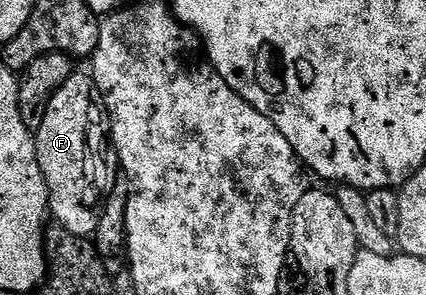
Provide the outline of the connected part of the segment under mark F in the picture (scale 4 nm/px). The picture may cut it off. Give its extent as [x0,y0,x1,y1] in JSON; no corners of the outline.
[35,74,103,238]

